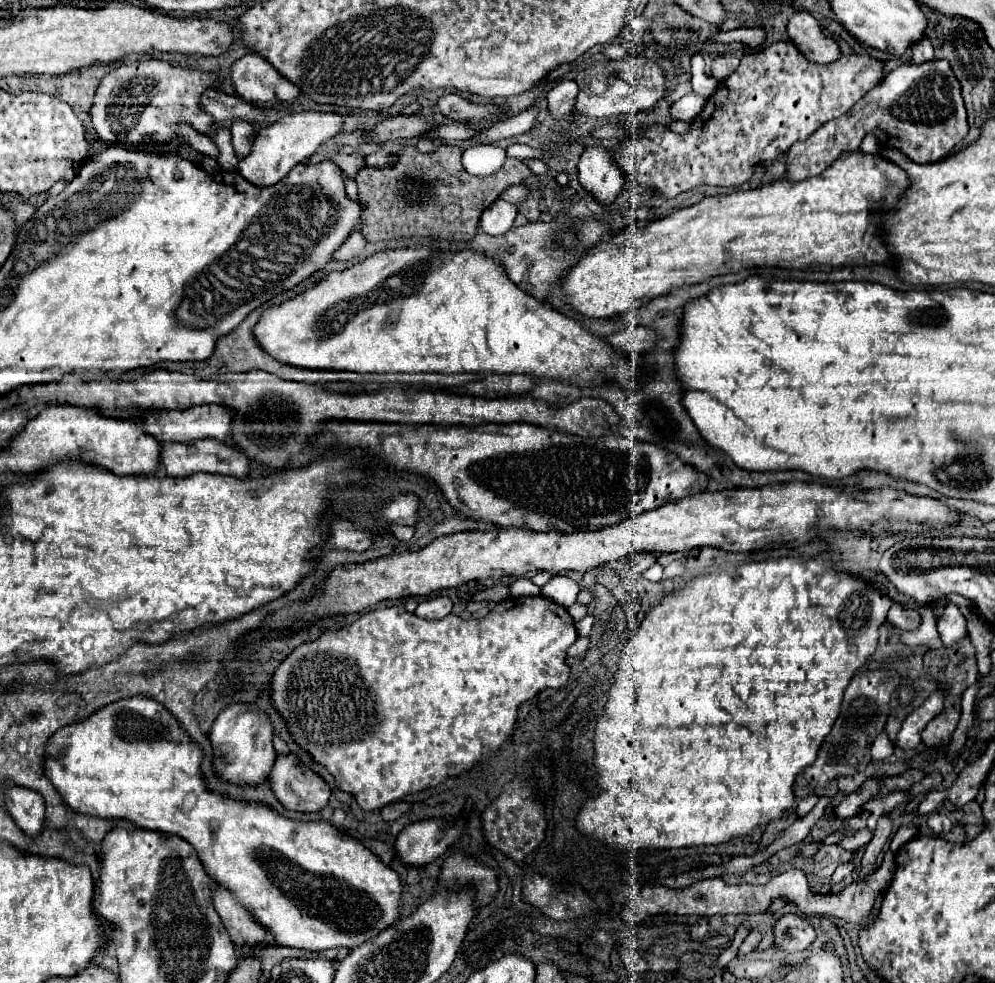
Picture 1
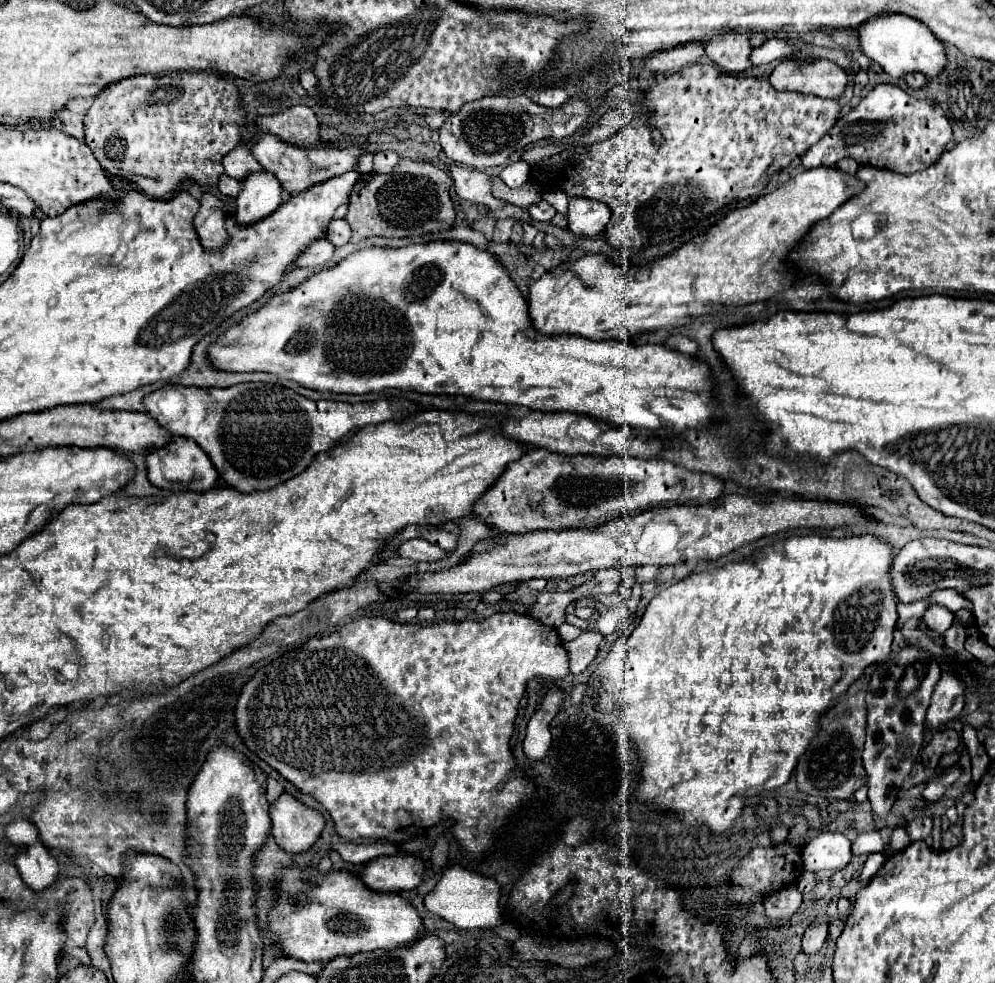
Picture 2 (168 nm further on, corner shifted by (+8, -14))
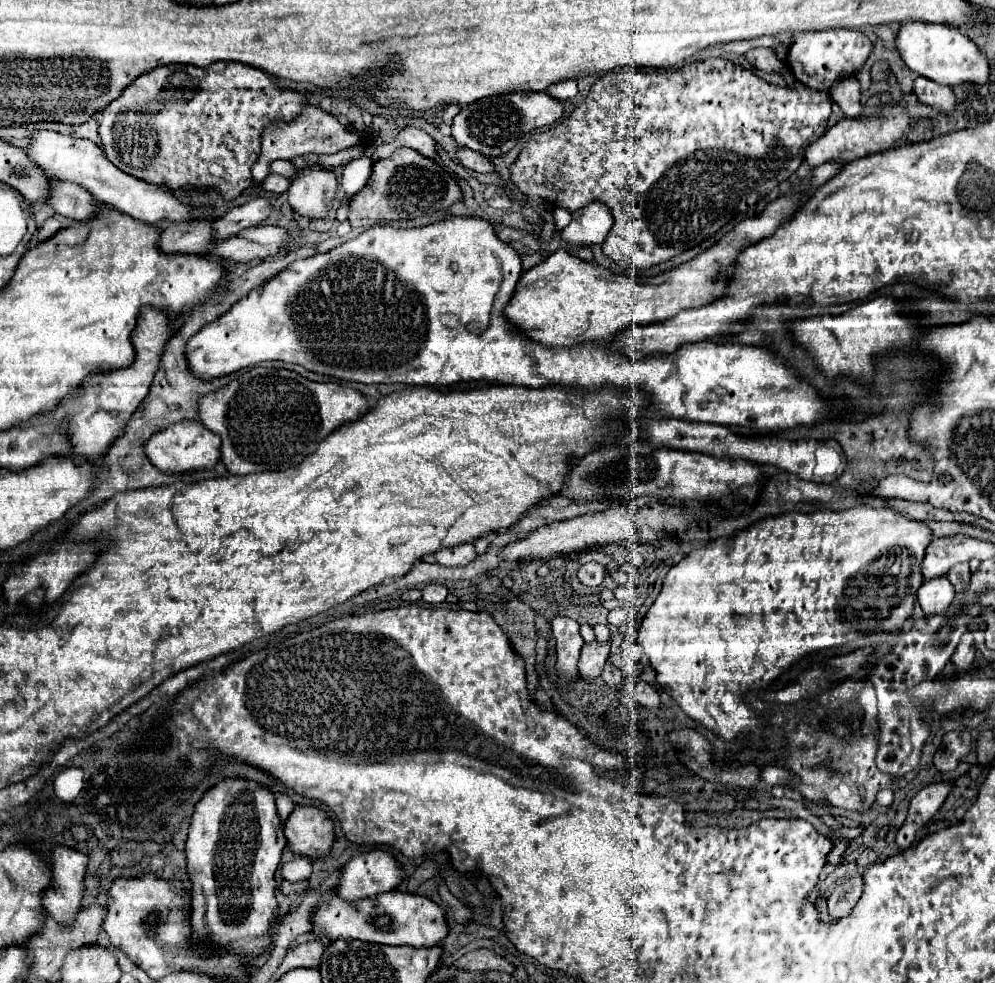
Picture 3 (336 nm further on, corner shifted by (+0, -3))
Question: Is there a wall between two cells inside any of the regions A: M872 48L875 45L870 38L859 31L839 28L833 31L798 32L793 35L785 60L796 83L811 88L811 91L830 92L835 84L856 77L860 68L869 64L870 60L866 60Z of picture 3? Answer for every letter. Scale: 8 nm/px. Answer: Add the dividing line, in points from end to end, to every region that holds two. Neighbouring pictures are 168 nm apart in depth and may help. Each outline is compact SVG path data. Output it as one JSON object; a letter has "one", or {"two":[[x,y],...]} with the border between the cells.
{"A":"one"}

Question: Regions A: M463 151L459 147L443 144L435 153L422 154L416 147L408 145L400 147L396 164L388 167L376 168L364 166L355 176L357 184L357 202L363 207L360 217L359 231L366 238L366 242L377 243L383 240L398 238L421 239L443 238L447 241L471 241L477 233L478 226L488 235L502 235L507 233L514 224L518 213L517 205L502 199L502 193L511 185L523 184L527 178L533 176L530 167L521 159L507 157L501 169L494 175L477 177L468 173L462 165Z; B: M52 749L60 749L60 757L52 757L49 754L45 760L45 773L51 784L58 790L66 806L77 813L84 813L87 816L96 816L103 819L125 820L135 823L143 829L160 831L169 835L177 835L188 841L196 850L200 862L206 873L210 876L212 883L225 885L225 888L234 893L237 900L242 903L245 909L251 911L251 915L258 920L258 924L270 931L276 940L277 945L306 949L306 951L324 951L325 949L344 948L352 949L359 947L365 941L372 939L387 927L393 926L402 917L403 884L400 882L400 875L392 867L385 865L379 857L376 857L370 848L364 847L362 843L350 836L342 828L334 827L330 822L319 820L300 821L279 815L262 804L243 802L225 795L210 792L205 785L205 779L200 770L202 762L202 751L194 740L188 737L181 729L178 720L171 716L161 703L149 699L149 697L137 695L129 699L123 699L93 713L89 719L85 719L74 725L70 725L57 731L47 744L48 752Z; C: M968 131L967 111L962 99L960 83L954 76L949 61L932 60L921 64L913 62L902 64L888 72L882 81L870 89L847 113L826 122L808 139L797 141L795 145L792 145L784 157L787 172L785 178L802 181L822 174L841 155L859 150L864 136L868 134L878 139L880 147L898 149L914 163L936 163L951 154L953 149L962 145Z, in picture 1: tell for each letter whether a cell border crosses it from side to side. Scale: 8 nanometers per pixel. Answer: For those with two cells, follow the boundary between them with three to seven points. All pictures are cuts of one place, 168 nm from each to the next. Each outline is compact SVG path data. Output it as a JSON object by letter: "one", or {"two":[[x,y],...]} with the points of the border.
{"A":{"two":[[500,198],[498,197],[494,200],[481,213],[478,221],[479,225]]},"B":"one","C":"one"}

